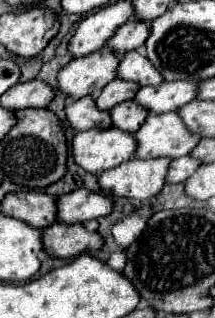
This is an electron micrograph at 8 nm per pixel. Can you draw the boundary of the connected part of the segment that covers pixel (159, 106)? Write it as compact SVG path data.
M165 81L159 87L141 87L135 101L143 103L145 109L153 113L165 113L181 109L185 103L197 97L199 81Z

